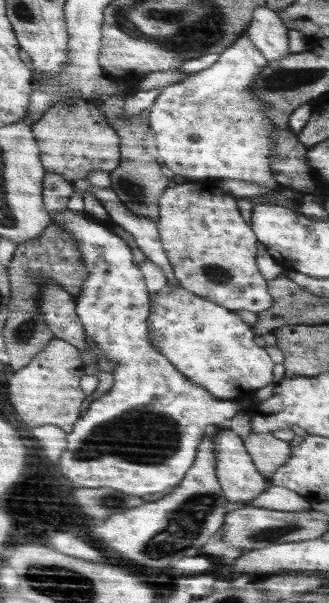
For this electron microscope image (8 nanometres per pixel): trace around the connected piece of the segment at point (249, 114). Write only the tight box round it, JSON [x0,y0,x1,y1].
[148,29,279,190]

